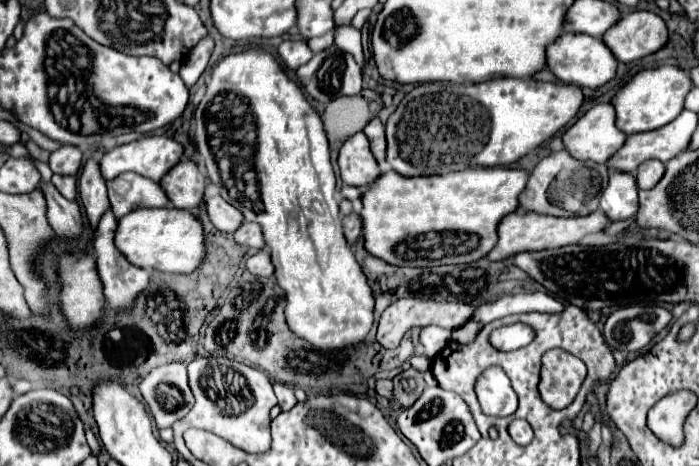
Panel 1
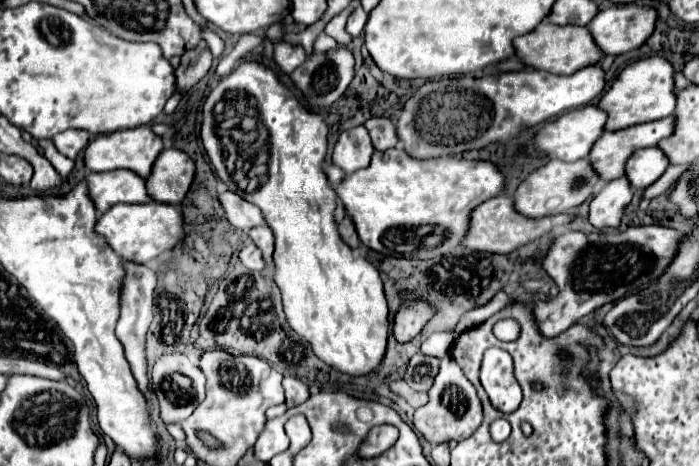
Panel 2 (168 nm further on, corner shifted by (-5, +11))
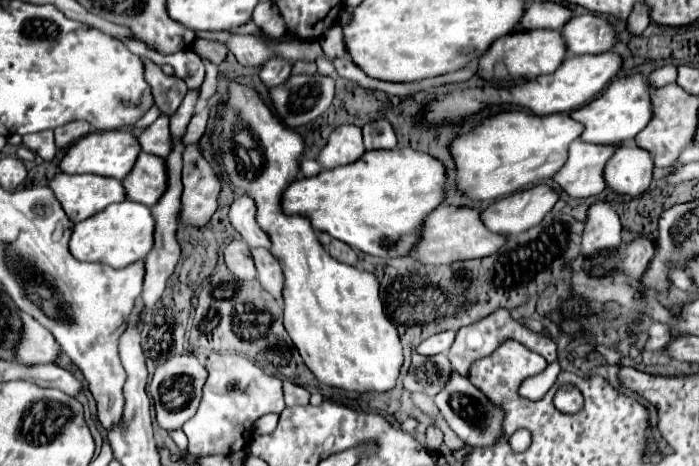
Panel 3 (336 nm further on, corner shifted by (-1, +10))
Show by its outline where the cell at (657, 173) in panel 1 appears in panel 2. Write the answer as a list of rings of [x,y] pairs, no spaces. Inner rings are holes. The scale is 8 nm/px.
[[[656,146],[634,152],[626,162],[626,176],[630,186],[636,190],[648,188],[664,174],[668,164],[670,162],[666,160],[666,154]]]

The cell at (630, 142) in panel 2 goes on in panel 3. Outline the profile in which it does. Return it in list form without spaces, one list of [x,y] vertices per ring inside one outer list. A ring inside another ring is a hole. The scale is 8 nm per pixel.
[[[576,139],[570,145],[570,155],[566,165],[554,175],[554,181],[576,199],[598,195],[606,189],[602,179],[602,167],[620,145],[590,145],[582,139]]]

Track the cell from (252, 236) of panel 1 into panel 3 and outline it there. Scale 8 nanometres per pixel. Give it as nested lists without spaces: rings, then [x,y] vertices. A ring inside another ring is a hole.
[[[252,249],[252,257],[256,261],[256,269],[258,269],[258,281],[262,283],[262,287],[274,295],[278,301],[282,301],[282,267],[278,265],[278,261],[270,255],[268,249]]]

